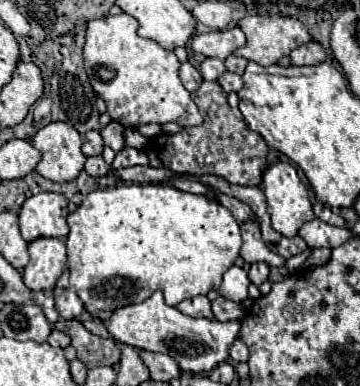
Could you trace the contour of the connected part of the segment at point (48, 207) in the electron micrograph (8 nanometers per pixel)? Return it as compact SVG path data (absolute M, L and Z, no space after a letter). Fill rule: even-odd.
M40 192L22 204L18 212L20 232L26 242L36 238L64 238L68 234L68 200L58 192Z

